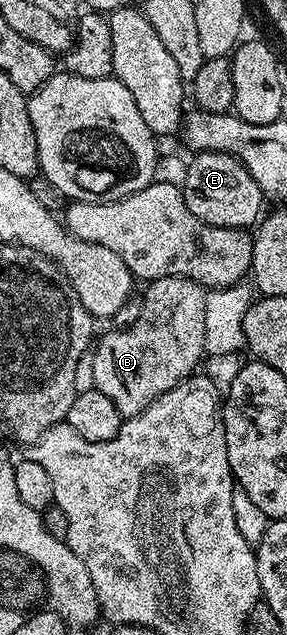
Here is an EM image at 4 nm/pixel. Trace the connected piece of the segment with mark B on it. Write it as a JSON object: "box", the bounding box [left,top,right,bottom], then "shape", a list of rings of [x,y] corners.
{"box":[93,277,208,419],"shape":[[[162,277],[150,282],[146,289],[137,321],[127,329],[112,328],[93,349],[95,388],[113,399],[113,407],[125,419],[145,411],[165,391],[186,381],[205,357],[208,290],[184,277]]]}

